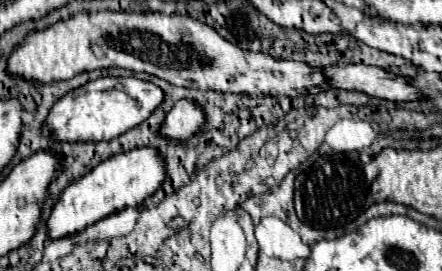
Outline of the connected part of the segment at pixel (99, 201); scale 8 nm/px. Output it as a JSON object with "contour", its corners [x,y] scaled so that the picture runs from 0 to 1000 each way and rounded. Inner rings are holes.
{"contour":[[[308,542],[299,557],[258,572],[240,587],[199,646],[163,668],[131,734],[109,808],[109,845],[118,882],[136,882],[149,867],[172,867],[217,815],[276,779],[285,764],[312,764],[330,727],[348,720],[376,661],[376,594],[357,542]]]}

